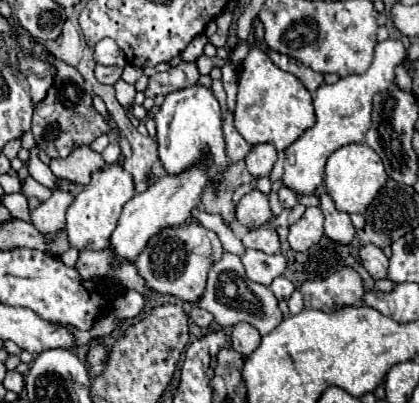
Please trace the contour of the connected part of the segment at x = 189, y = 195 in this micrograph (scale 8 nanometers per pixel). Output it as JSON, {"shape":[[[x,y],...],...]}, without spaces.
{"shape":[[[195,165],[181,175],[163,175],[151,187],[147,187],[147,191],[137,193],[131,201],[127,201],[123,207],[123,213],[117,221],[117,227],[115,227],[113,235],[109,237],[109,245],[107,245],[107,249],[113,255],[113,267],[119,267],[125,261],[133,263],[135,257],[145,249],[145,243],[159,229],[187,223],[189,213],[197,205],[197,197],[203,191],[203,187],[207,185],[207,181],[209,181],[207,165]]]}

